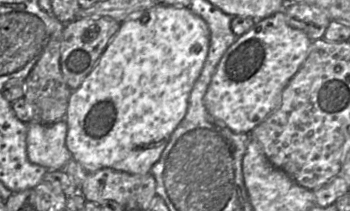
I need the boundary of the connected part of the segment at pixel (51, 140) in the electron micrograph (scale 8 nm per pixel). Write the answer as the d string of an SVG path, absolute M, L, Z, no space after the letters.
M66 119L46 125L31 121L27 130L27 156L31 163L47 170L61 170L73 159L66 146L68 126Z

